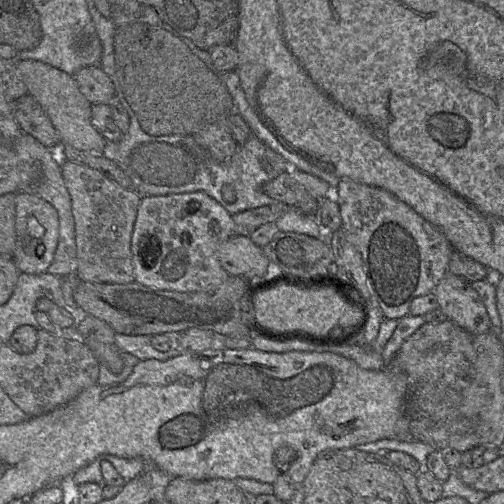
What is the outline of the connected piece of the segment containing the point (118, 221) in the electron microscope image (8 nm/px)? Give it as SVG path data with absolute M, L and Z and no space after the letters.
M62 161L61 170L75 221L78 280L106 284L134 282L131 241L142 196L137 191L122 188L86 165Z

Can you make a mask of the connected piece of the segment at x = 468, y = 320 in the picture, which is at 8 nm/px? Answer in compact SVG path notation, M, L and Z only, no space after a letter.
M447 273L432 292L447 319L467 332L483 334L492 330L484 303L466 279Z

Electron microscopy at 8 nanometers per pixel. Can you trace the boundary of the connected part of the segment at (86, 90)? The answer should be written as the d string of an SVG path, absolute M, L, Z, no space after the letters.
M88 66L72 75L81 93L91 104L109 104L116 96L111 77L98 66Z

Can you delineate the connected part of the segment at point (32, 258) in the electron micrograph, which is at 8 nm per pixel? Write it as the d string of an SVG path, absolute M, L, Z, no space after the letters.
M17 192L15 197L16 243L12 262L20 273L46 273L51 265L58 244L59 217L56 209L33 193Z

